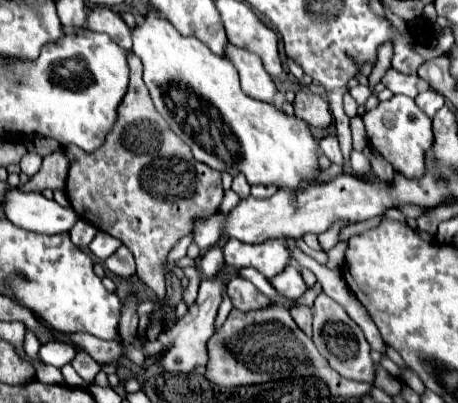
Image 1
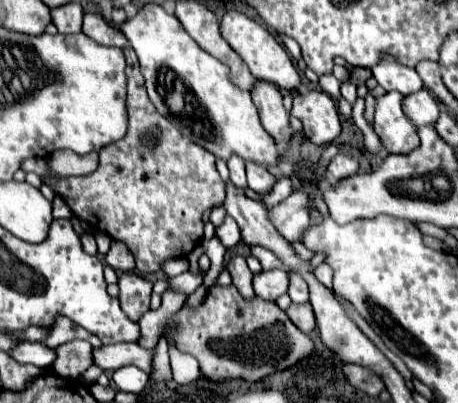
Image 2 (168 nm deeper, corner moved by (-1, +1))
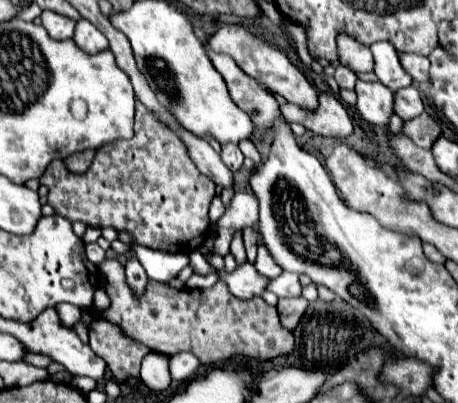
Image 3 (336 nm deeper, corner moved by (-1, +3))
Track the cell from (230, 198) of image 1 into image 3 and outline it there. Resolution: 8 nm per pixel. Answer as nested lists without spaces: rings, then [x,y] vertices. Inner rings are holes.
[[[190,277],[186,281],[186,287],[190,289],[206,289],[206,287],[212,287],[218,279],[216,277]]]

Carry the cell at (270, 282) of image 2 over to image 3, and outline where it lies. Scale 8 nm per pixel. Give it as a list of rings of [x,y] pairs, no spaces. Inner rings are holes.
[[[248,261],[238,265],[232,273],[226,273],[226,271],[218,271],[218,277],[220,281],[226,283],[228,291],[232,295],[236,295],[238,299],[252,299],[252,297],[258,297],[270,279],[264,279],[264,275],[260,275],[254,265],[250,265]]]

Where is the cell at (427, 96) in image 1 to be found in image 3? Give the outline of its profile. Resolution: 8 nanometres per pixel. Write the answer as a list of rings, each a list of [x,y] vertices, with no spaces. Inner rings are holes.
[[[404,87],[394,93],[394,113],[400,119],[404,119],[404,121],[414,119],[422,111],[424,111],[424,105],[420,99],[420,93],[414,87]]]

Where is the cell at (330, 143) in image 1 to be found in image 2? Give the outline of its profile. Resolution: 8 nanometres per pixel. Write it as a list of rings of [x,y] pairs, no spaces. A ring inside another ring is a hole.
[[[336,155],[336,157],[330,161],[328,171],[334,175],[336,181],[340,181],[340,179],[344,179],[344,177],[348,177],[348,175],[358,173],[358,163],[356,163],[352,157],[348,157],[348,155]]]

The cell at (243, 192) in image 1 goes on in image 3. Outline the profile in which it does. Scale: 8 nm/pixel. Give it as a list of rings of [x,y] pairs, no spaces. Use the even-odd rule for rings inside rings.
[[[224,143],[224,145],[222,145],[222,151],[220,151],[220,157],[222,157],[222,161],[228,165],[230,171],[238,171],[238,169],[242,167],[242,161],[244,161],[242,151],[240,151],[238,145],[234,145],[234,143]]]

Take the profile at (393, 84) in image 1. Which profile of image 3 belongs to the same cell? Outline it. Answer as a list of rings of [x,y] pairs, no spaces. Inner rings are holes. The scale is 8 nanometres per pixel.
[[[384,41],[372,43],[370,51],[374,55],[374,73],[380,83],[384,83],[392,91],[408,87],[412,83],[408,73],[400,67],[400,59],[392,43],[384,43]]]

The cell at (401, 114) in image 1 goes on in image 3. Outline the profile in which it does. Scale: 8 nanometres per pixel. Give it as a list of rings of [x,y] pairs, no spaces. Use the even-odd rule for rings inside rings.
[[[356,81],[356,109],[358,113],[374,123],[374,125],[388,125],[394,103],[394,95],[388,87],[384,87],[378,81]]]

